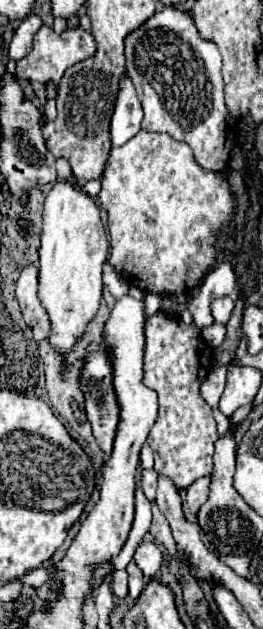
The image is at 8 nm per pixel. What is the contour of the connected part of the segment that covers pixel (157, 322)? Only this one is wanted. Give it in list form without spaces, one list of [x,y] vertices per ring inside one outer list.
[[[157,311],[151,315],[145,323],[145,379],[143,383],[157,391],[159,395],[159,415],[155,425],[151,427],[151,433],[147,437],[149,447],[153,449],[155,455],[155,471],[159,475],[167,475],[175,483],[179,491],[187,489],[195,479],[207,477],[213,469],[213,441],[217,439],[217,429],[215,429],[215,419],[213,411],[207,405],[207,401],[201,397],[201,385],[205,383],[211,365],[213,365],[213,355],[211,349],[205,345],[201,339],[201,331],[191,323],[183,323],[177,317],[169,317],[163,311]]]

